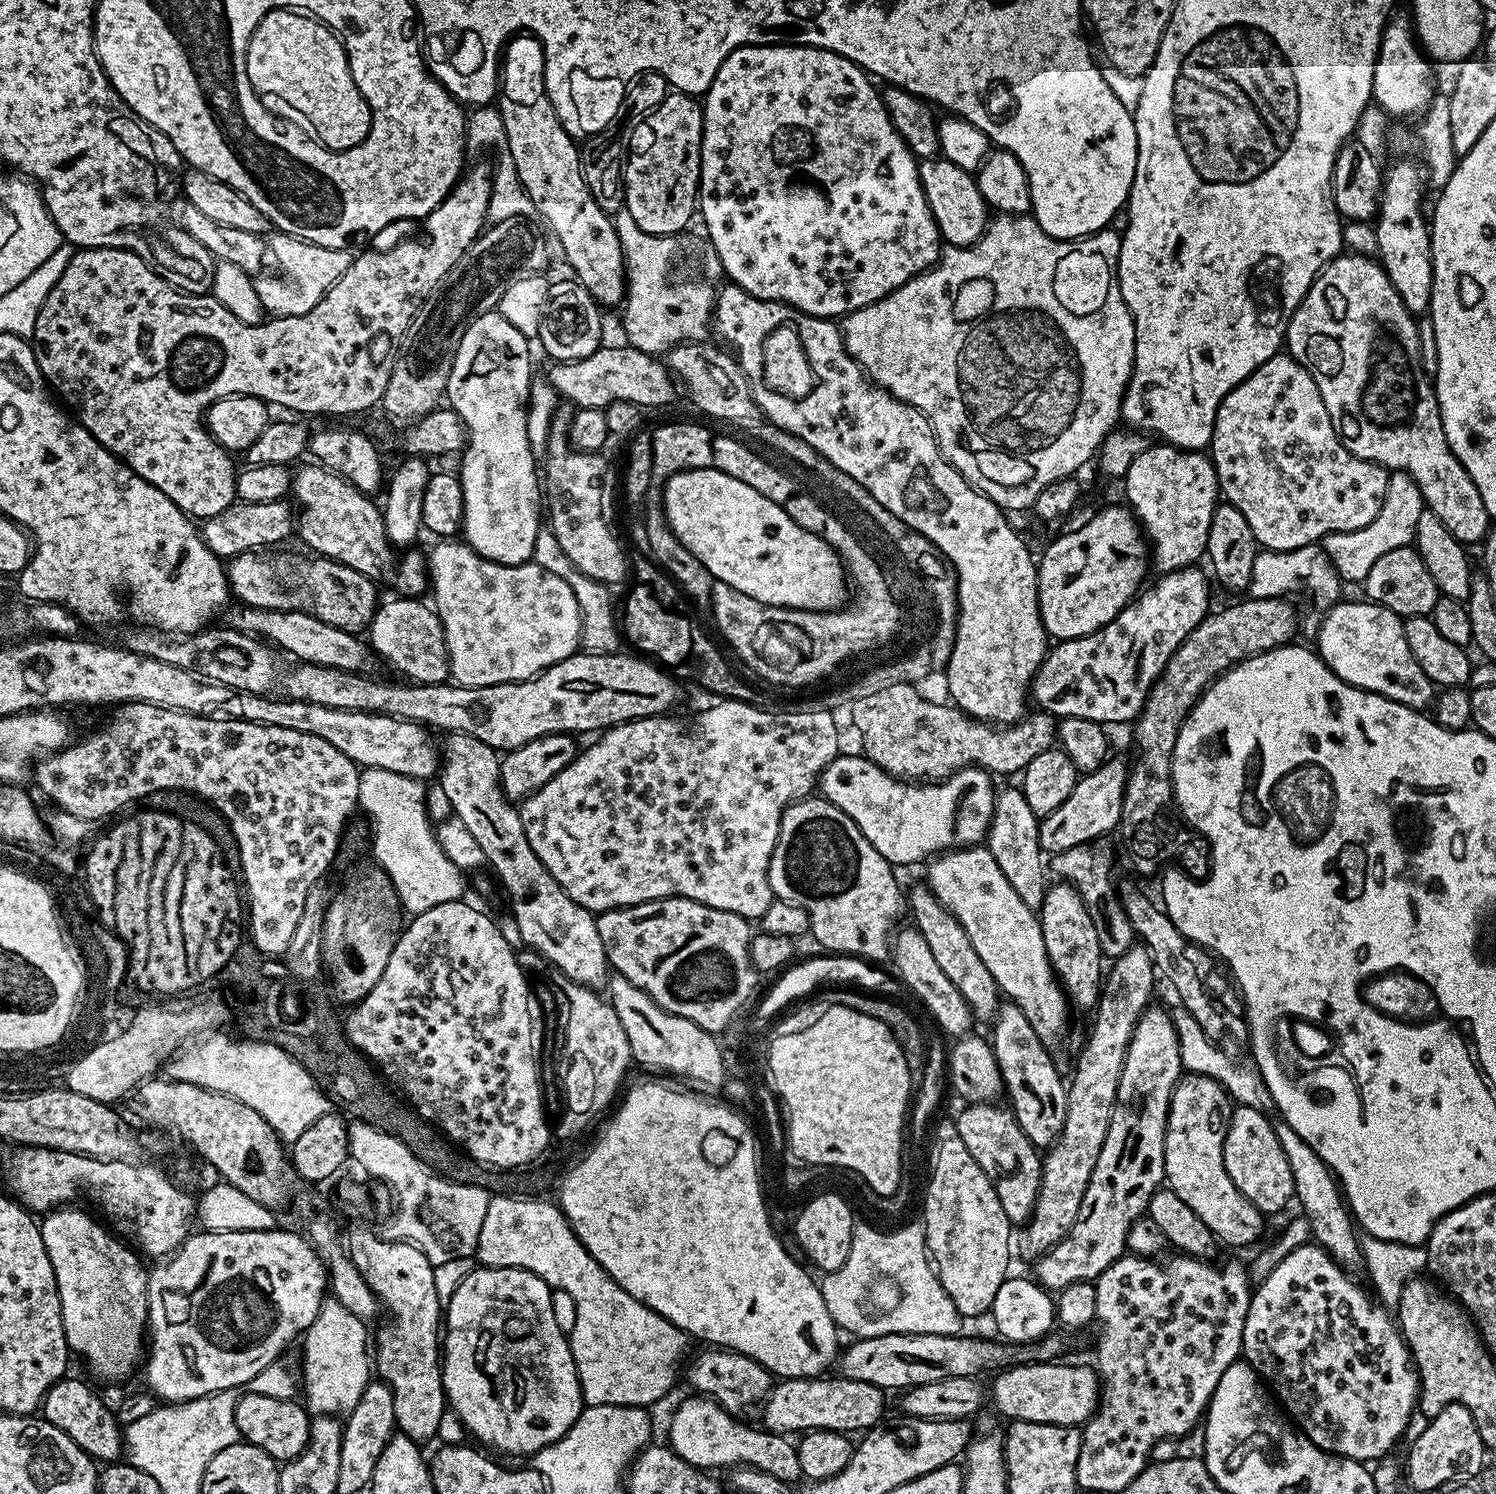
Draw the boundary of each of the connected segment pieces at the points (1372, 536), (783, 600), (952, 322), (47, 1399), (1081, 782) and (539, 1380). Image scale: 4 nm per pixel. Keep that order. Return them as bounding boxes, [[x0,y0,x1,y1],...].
[[1320,471,1425,583],[662,467,849,612],[842,214,1136,513],[42,1378,124,1462],[1040,758,1130,854],[442,1268,586,1457]]

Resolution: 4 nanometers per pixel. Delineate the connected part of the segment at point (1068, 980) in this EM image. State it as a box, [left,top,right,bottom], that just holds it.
[1038,882,1102,1009]

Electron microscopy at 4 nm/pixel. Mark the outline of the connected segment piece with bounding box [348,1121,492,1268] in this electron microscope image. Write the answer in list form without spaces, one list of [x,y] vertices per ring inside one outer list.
[[[355,1121],[348,1128],[349,1157],[370,1175],[378,1178],[379,1183],[389,1187],[396,1205],[393,1207],[392,1220],[388,1221],[380,1234],[383,1239],[409,1242],[421,1248],[433,1267],[442,1268],[460,1258],[469,1258],[475,1253],[484,1216],[491,1199],[491,1193],[481,1187],[455,1183],[436,1174],[421,1159],[413,1154],[404,1143],[392,1135],[377,1130],[368,1123]]]

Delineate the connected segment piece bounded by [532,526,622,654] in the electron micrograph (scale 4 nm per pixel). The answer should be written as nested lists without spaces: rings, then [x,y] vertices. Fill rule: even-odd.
[[[541,527],[538,538],[534,538],[534,550],[532,551],[532,560],[538,566],[550,570],[550,574],[558,574],[574,590],[574,598],[578,598],[580,607],[580,617],[582,618],[582,630],[580,631],[580,648],[586,652],[594,654],[610,654],[611,652],[621,651],[622,628],[618,623],[618,612],[612,609],[612,592],[609,585],[598,582],[594,578],[588,578],[566,558],[558,538],[554,538],[551,527]]]

